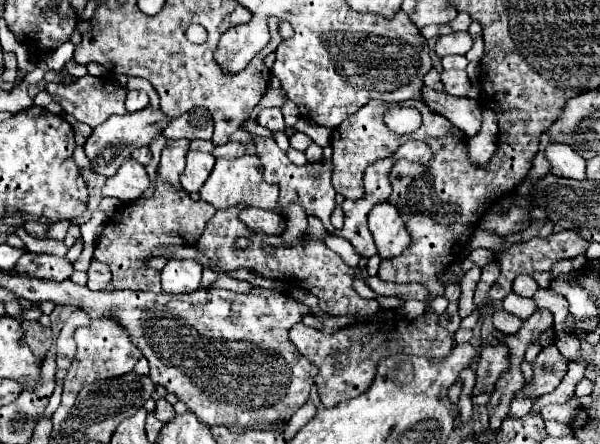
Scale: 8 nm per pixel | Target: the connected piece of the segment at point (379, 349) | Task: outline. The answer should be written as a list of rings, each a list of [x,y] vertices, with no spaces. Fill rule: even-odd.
[[[428,311],[416,319],[410,319],[408,327],[398,327],[394,323],[356,323],[332,335],[306,325],[294,325],[290,329],[290,339],[298,347],[298,351],[320,369],[316,387],[320,393],[320,401],[326,407],[334,407],[342,401],[358,397],[360,393],[366,393],[376,377],[376,367],[382,357],[392,357],[394,353],[404,351],[406,355],[446,359],[454,343],[450,333],[438,325],[438,317],[428,315]]]

